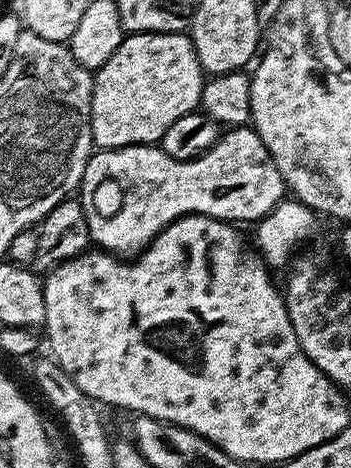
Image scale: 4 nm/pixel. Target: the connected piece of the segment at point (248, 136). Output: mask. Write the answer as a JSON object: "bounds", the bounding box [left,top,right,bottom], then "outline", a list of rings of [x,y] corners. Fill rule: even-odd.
{"bounds":[79,126,286,256],"outline":[[[249,126],[226,129],[214,146],[197,158],[172,158],[157,144],[97,150],[79,187],[90,239],[114,256],[140,254],[160,230],[184,214],[205,214],[230,224],[256,224],[286,194],[275,160]]]}

